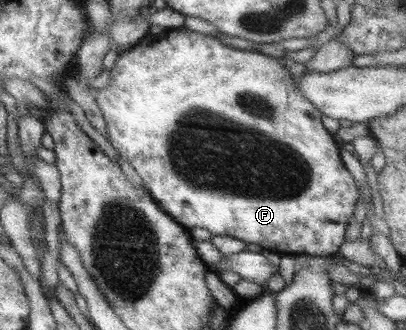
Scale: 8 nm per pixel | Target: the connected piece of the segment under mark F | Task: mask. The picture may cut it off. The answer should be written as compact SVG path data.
M181 27L162 29L159 34L149 33L126 54L117 57L111 73L110 86L96 90L95 94L95 100L108 126L109 137L106 139L116 149L118 155L131 164L140 175L144 189L155 199L160 208L180 225L189 230L204 228L213 235L228 235L246 243L257 243L263 247L263 250L281 254L330 256L339 251L346 237L348 219L354 216L361 193L354 177L342 161L341 148L334 140L334 136L322 124L323 113L318 111L316 106L309 102L295 86L293 76L286 67L282 66L279 58L256 50L237 49L225 45L214 36Z

